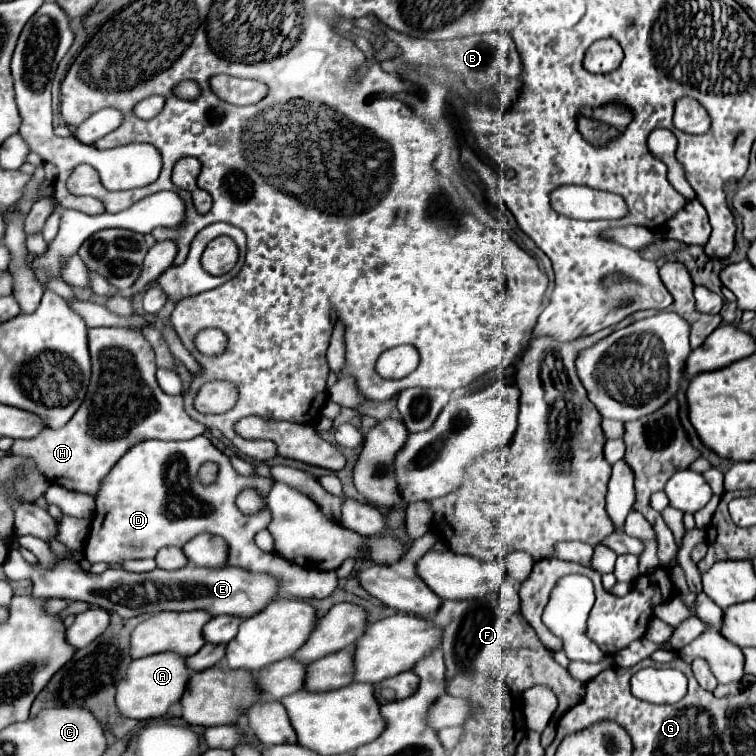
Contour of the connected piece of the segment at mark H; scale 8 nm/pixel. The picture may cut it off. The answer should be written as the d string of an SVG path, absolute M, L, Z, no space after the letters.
M91 328L89 352L93 374L79 412L59 430L43 428L31 440L15 440L11 454L33 458L37 470L51 484L95 498L103 476L131 446L149 438L189 440L203 434L205 428L187 416L183 396L169 396L159 388L153 350L143 334L123 328Z

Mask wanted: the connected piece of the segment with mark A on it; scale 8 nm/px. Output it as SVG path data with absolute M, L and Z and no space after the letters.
M163 652L139 660L131 660L127 668L127 676L117 684L115 694L115 706L119 714L125 718L135 720L149 720L149 718L161 718L169 710L171 704L179 702L179 698L185 692L185 684L189 680L189 670L185 666L185 658L173 652Z

